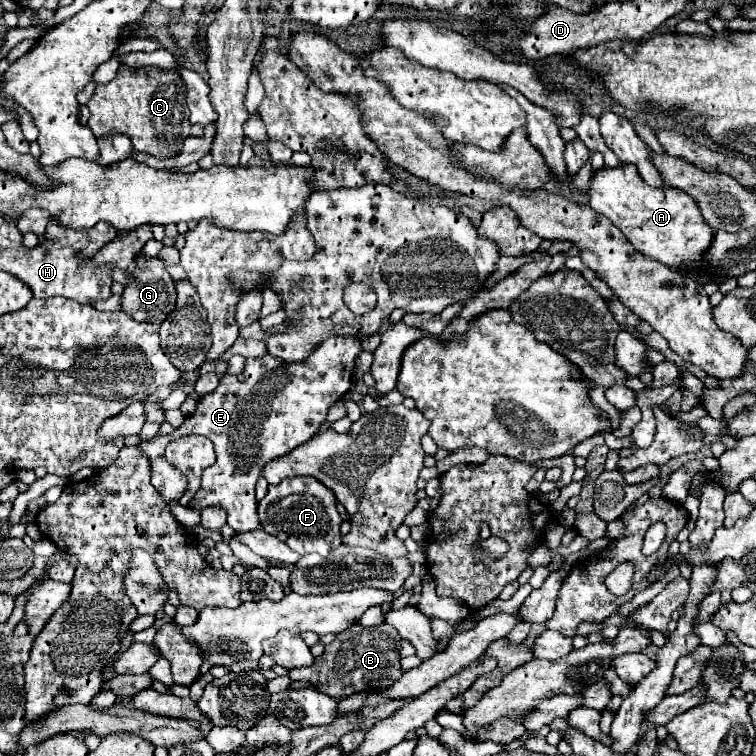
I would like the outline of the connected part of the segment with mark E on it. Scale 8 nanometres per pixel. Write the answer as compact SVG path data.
M336 336L320 342L304 362L280 362L280 358L272 358L270 354L248 358L244 380L224 376L214 392L198 400L196 412L186 416L180 428L168 436L156 436L138 444L150 460L152 486L162 494L166 504L179 501L187 488L187 480L164 460L164 448L170 438L186 434L208 436L216 450L216 464L206 468L202 488L192 498L190 508L224 508L228 514L228 526L236 532L260 528L254 486L262 476L260 470L264 470L264 462L288 454L288 450L294 450L318 432L320 424L326 420L328 408L352 388L354 358L360 352L362 346L358 338Z

